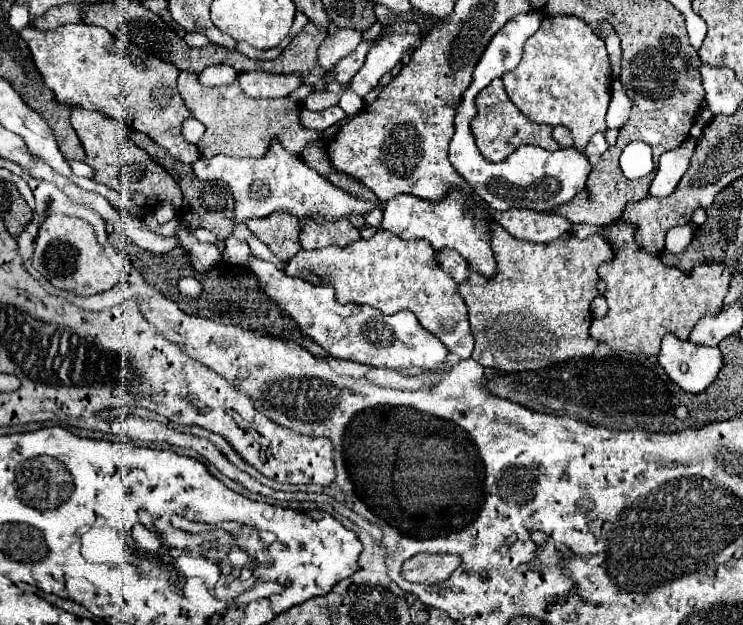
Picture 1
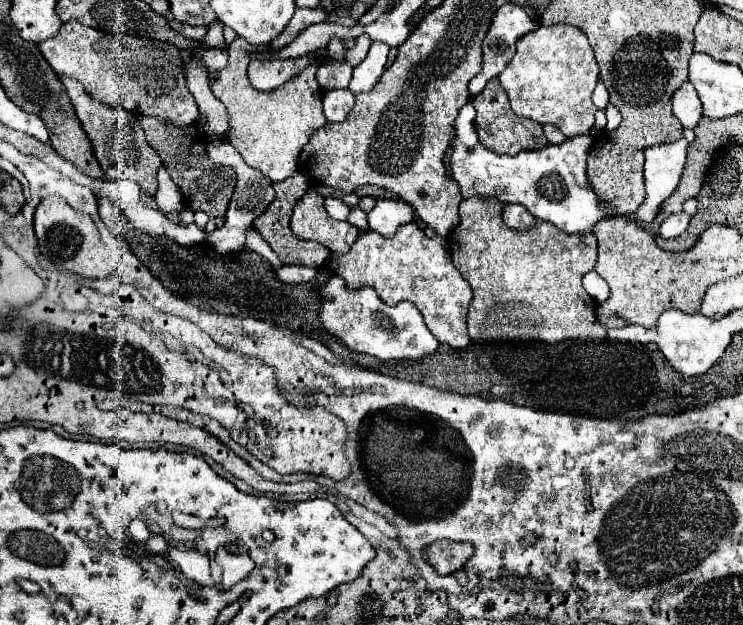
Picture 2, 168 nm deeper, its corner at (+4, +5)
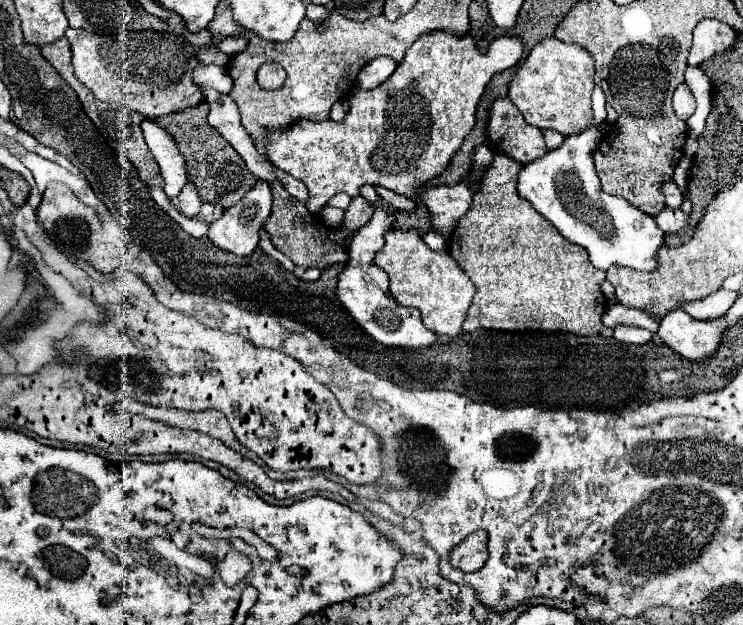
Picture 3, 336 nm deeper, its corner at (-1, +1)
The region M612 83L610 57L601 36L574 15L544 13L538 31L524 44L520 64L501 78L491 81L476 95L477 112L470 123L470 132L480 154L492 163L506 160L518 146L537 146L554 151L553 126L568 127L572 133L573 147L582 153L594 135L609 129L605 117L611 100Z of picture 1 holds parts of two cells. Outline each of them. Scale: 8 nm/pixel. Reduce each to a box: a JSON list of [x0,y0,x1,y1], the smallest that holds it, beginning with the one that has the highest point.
[[501,13,613,152],[470,78,554,163]]

